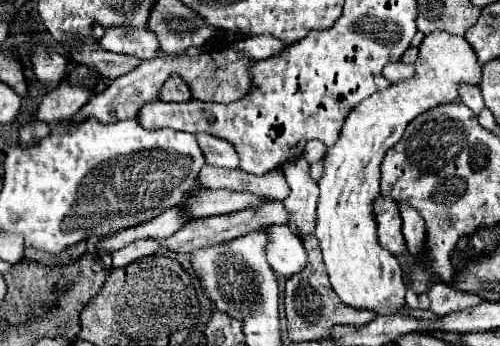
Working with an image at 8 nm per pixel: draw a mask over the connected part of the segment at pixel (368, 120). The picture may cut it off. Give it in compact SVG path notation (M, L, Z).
M432 32L422 40L414 70L413 78L400 82L399 96L392 96L390 85L348 114L340 140L326 152L324 176L318 182L318 228L314 234L320 240L332 288L342 304L356 310L372 310L378 316L398 314L406 304L404 272L396 256L380 248L376 240L372 200L380 194L380 162L416 116L440 104L458 102L458 84L478 86L482 80L482 64L476 52L464 36L450 32Z

